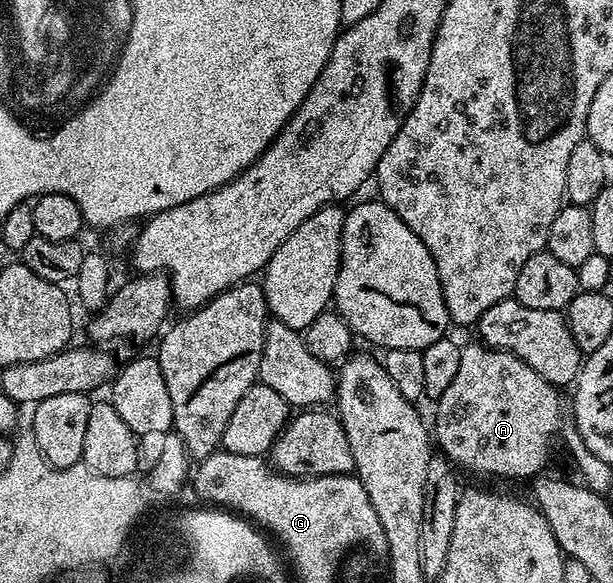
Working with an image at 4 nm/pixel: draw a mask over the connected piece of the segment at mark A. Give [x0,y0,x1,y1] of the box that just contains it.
[435,342,563,478]

